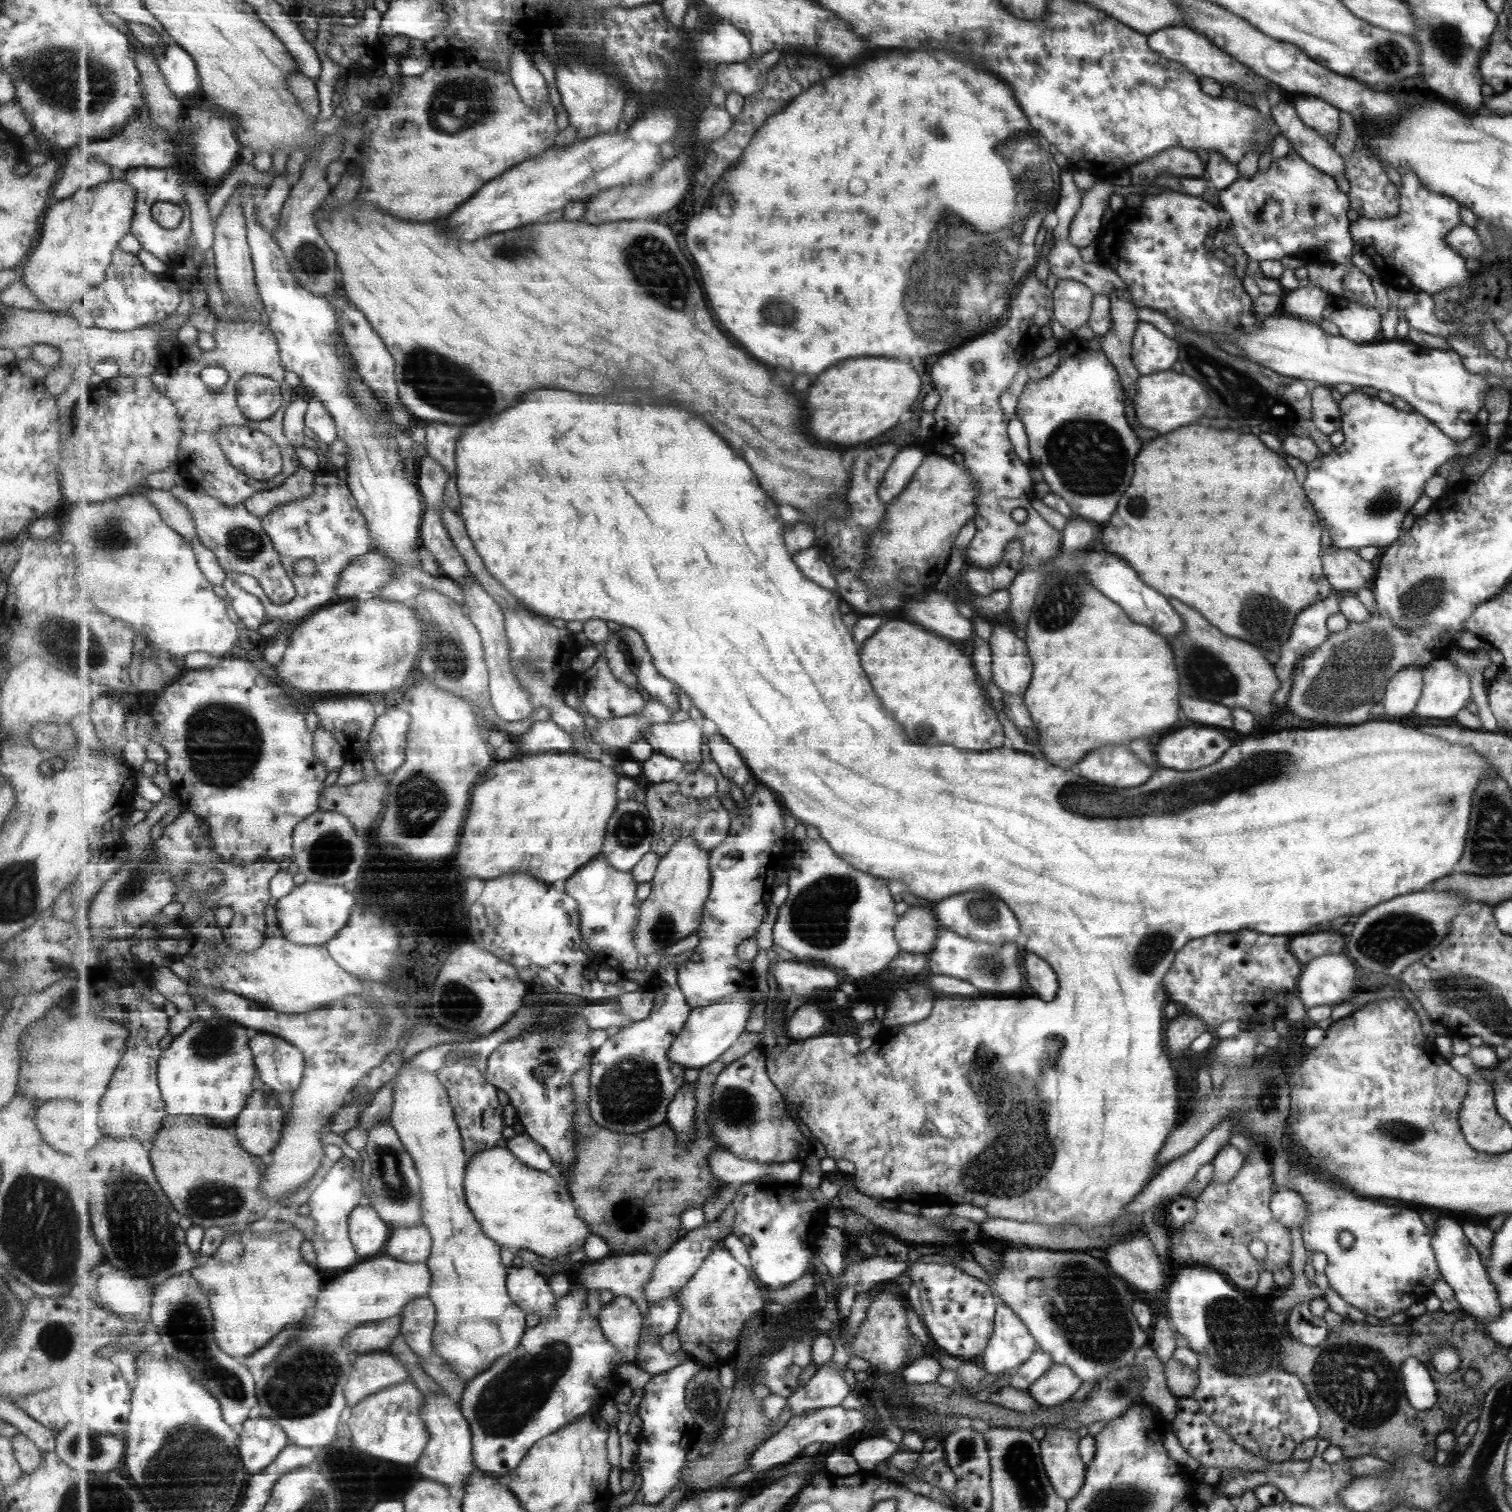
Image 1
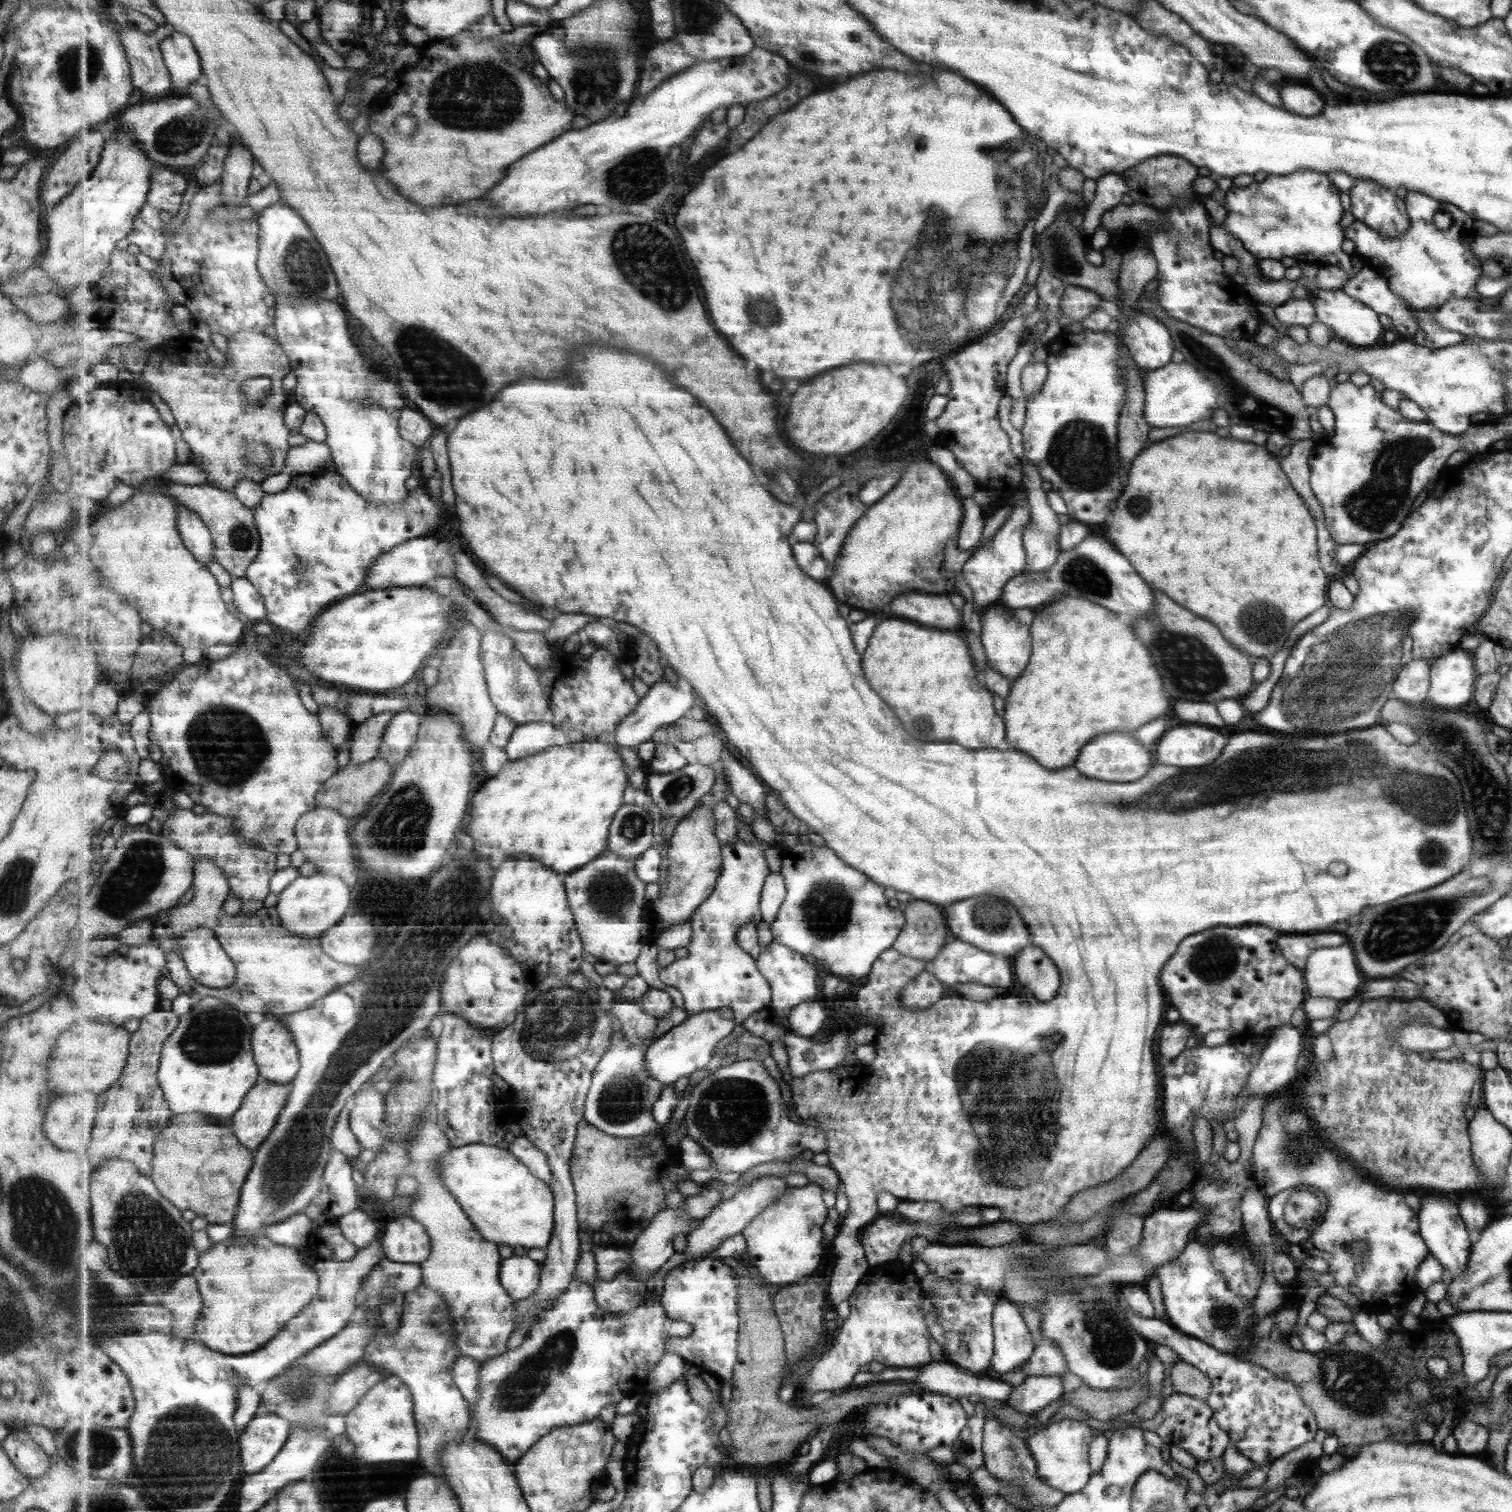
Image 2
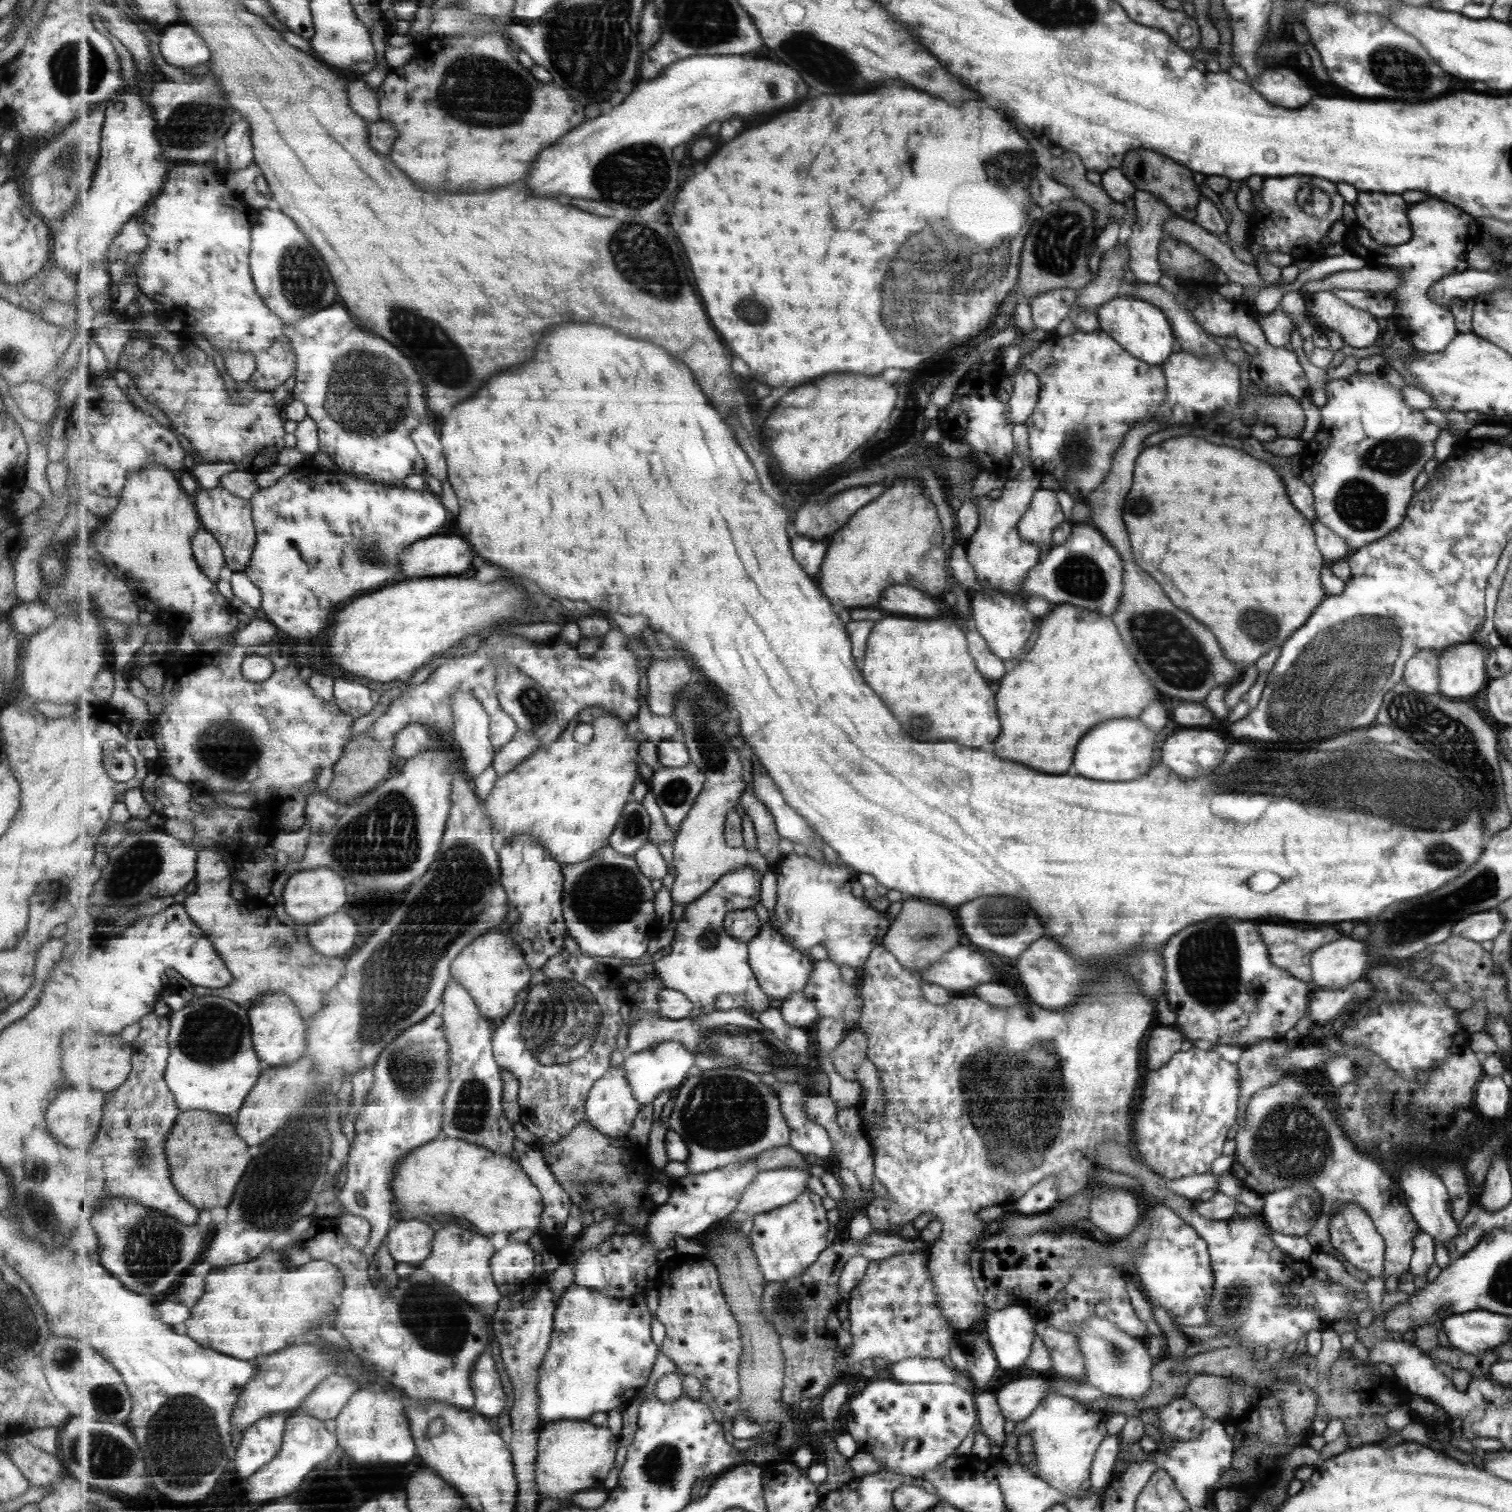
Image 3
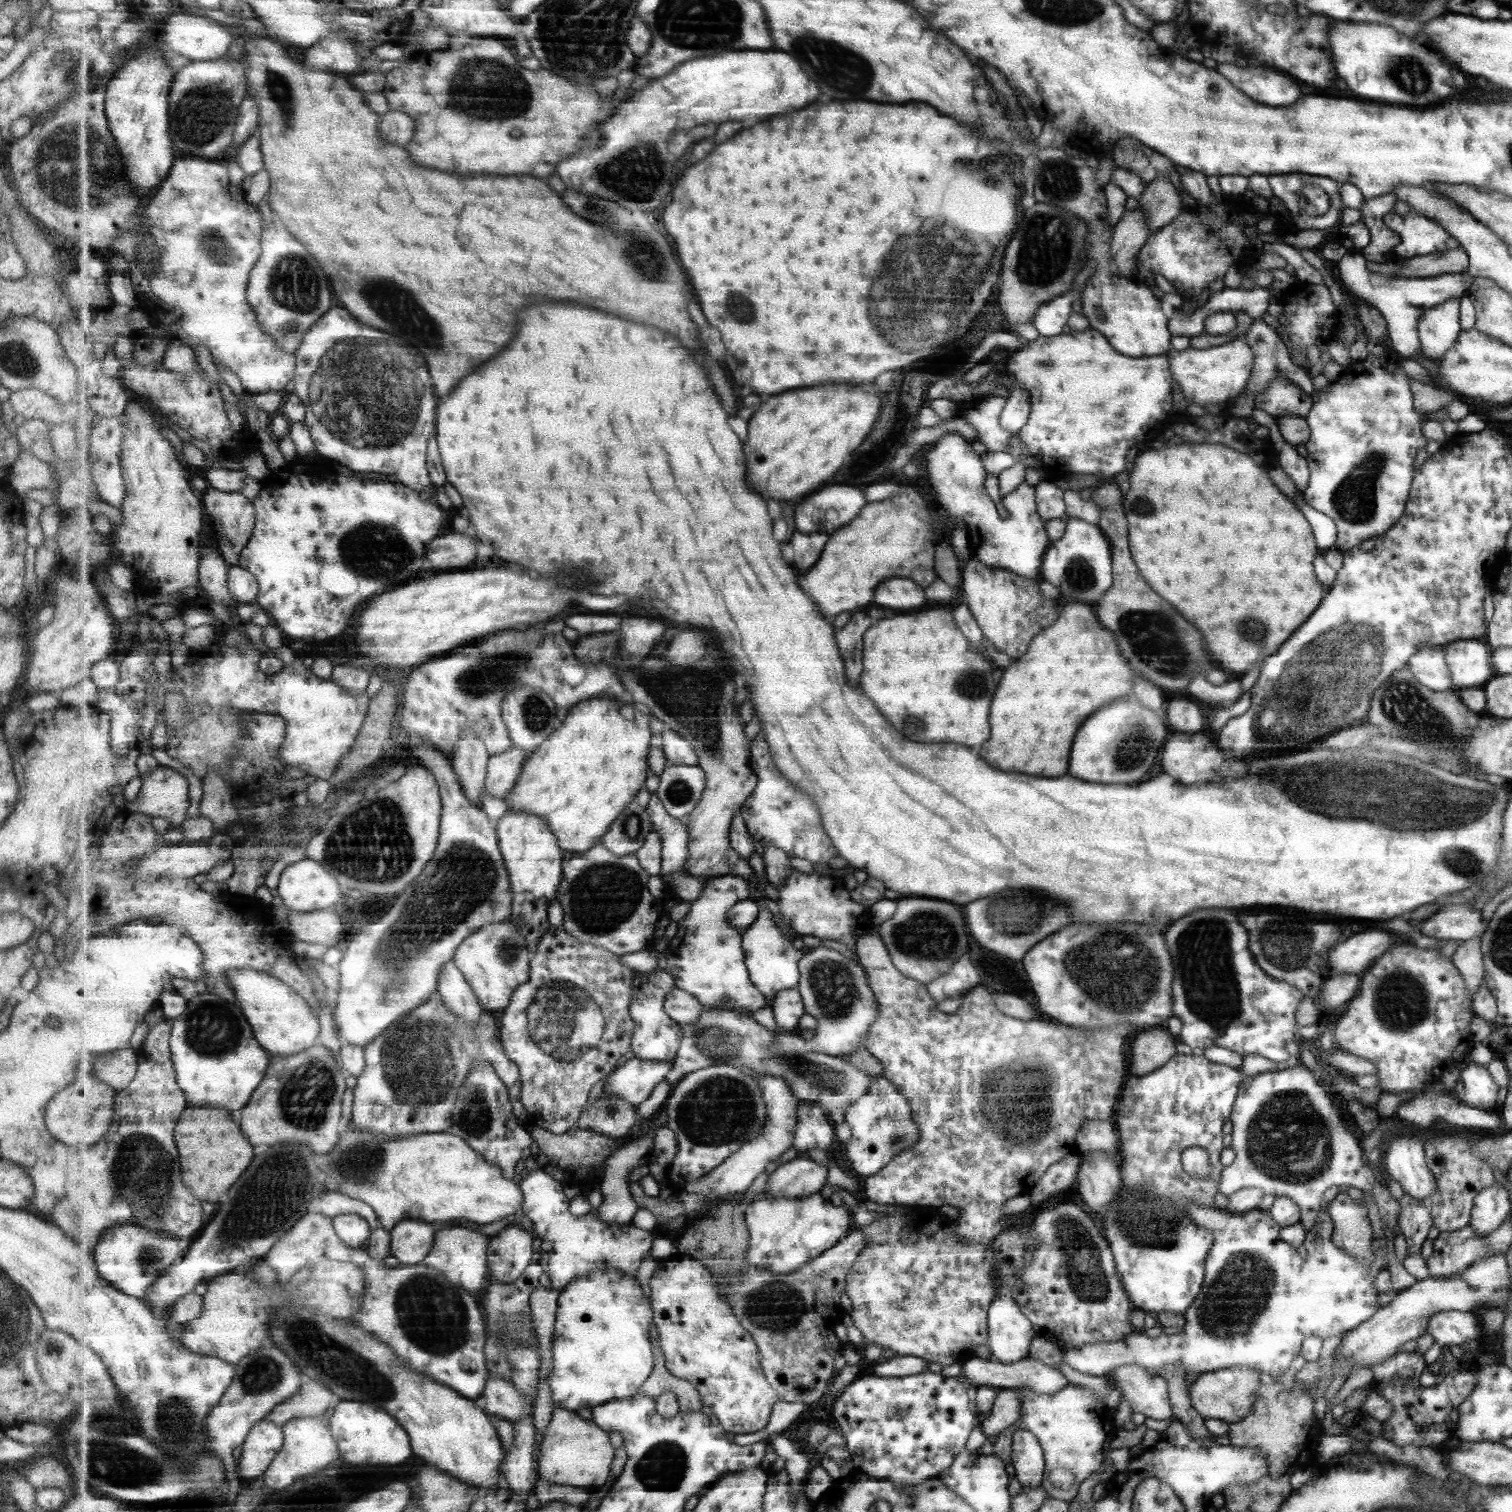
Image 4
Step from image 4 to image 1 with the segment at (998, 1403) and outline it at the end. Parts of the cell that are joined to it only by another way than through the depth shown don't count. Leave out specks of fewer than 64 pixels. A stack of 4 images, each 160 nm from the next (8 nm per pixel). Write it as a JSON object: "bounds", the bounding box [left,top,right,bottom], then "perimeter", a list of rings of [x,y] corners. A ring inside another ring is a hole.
{"bounds":[1026,1363,1082,1407],"perimeter":[[[1052,1363],[1050,1369],[1026,1389],[1035,1404],[1050,1407],[1069,1399],[1082,1383],[1070,1368]]]}

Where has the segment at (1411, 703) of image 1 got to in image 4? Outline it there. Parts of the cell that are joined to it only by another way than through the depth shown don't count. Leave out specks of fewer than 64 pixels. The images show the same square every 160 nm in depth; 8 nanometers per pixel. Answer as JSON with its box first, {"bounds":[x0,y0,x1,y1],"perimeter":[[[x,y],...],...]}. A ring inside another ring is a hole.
{"bounds":[1406,647,1453,692],"perimeter":[[[1427,647],[1415,652],[1407,661],[1406,668],[1411,676],[1429,690],[1443,692],[1453,685],[1449,678],[1450,667],[1447,666],[1445,651],[1442,647]]]}

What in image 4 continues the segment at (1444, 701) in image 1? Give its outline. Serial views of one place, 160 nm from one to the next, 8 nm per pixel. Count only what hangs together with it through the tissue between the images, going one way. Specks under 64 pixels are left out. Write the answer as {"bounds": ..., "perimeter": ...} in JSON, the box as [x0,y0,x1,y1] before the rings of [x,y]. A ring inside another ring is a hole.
{"bounds":[1442,639,1492,692],"perimeter":[[[1477,639],[1453,641],[1442,649],[1450,667],[1453,690],[1458,692],[1464,688],[1475,688],[1475,684],[1483,684],[1491,678],[1489,656],[1492,652]]]}

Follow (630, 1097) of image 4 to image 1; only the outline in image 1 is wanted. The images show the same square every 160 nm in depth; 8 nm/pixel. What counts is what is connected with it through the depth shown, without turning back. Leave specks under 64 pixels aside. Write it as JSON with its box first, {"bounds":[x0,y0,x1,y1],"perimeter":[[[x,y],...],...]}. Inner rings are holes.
{"bounds":[671,992,754,1069],"perimeter":[[[736,992],[711,1006],[693,1008],[686,1028],[671,1046],[671,1061],[686,1069],[703,1069],[713,1062],[719,1061],[723,1054],[742,1037],[749,1020],[749,1010],[754,1006],[754,998],[750,995]]]}

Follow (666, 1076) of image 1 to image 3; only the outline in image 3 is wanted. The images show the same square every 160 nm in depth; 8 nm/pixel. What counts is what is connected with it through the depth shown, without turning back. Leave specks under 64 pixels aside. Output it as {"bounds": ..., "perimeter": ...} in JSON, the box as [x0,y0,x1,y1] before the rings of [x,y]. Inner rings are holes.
{"bounds":[586,1063,642,1138],"perimeter":[[[623,1063],[615,1069],[609,1068],[605,1076],[593,1086],[586,1105],[586,1119],[597,1130],[613,1138],[625,1138],[630,1130],[634,1128],[635,1121],[638,1120],[638,1114],[642,1110],[642,1104],[635,1099],[631,1083],[626,1077],[626,1070],[627,1068]]]}

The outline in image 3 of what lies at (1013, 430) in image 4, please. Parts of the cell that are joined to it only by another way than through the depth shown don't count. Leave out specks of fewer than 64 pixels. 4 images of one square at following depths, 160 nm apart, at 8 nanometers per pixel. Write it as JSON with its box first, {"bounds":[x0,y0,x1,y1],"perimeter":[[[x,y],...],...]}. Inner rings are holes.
{"bounds":[1006,369,1039,424],"perimeter":[[[1016,369],[1011,378],[1012,392],[1006,396],[1009,420],[1024,424],[1038,399],[1039,383],[1030,370]]]}

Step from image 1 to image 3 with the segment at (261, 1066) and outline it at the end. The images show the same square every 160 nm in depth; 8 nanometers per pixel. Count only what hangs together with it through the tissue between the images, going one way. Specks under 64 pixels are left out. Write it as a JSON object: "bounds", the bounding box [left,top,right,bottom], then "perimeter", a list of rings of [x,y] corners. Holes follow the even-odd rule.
{"bounds":[249,992,307,1067],"perimeter":[[[281,992],[263,993],[259,1002],[249,1010],[254,1046],[259,1060],[265,1067],[290,1065],[301,1060],[307,1054],[307,1020],[301,1016],[299,1006],[293,998]]]}

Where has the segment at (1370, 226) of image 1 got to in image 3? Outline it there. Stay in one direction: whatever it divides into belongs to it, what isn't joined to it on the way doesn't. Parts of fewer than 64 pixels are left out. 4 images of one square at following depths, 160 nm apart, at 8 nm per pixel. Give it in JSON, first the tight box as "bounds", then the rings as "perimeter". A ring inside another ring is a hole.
{"bounds":[1343,200,1475,353],"perimeter":[[[1423,200],[1409,205],[1406,217],[1410,221],[1411,238],[1402,245],[1378,245],[1369,233],[1357,224],[1348,227],[1343,242],[1347,252],[1359,256],[1368,266],[1389,267],[1400,272],[1402,281],[1391,292],[1395,305],[1390,318],[1403,336],[1417,335],[1415,341],[1408,340],[1414,352],[1437,353],[1449,345],[1458,330],[1448,306],[1432,303],[1426,296],[1426,290],[1441,276],[1468,269],[1465,262],[1468,252],[1463,248],[1469,239],[1467,224],[1475,221],[1471,215],[1439,200]]]}

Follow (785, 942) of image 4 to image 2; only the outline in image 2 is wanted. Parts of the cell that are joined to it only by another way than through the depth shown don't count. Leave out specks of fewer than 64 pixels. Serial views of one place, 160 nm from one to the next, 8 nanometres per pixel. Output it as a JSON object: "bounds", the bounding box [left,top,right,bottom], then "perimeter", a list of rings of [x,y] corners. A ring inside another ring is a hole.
{"bounds":[757,940,821,1020],"perimeter":[[[773,940],[766,946],[757,950],[758,969],[770,982],[772,988],[771,1008],[779,1014],[779,1020],[788,1020],[790,1012],[803,1002],[815,1001],[821,994],[821,984],[819,984],[819,970],[815,964],[805,960],[805,955],[785,946],[785,944]]]}

